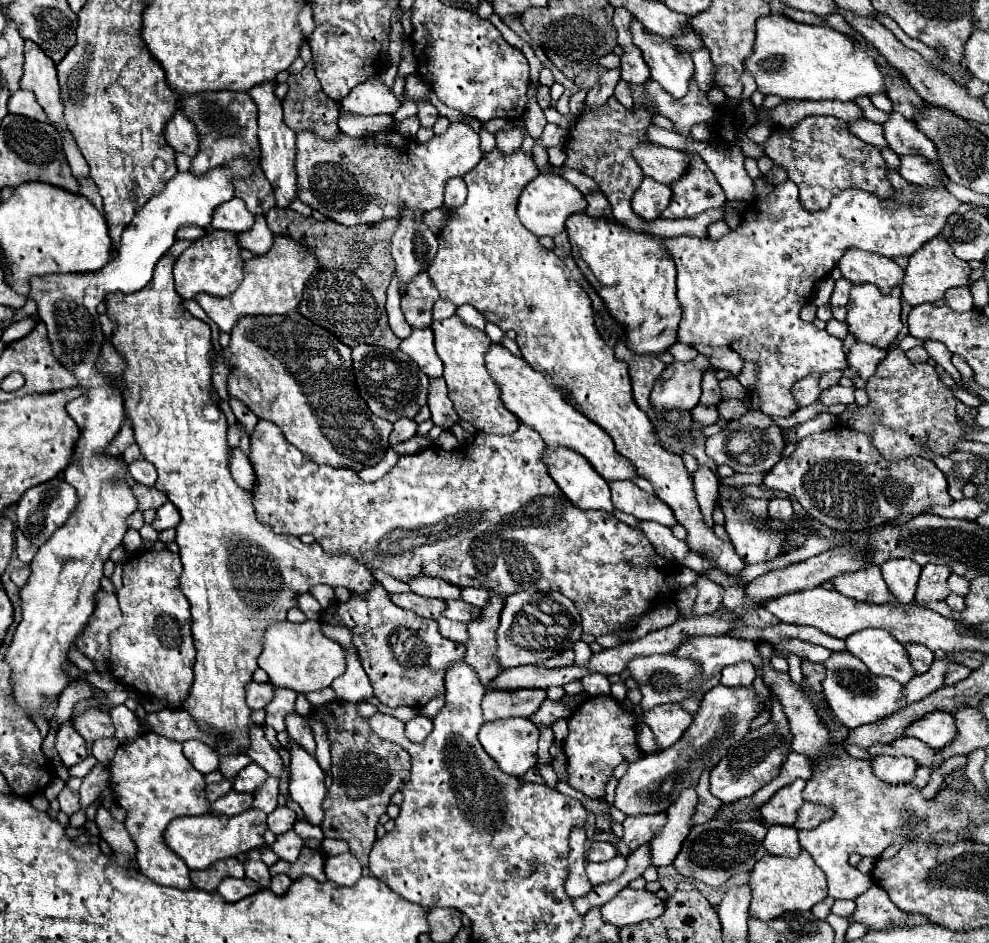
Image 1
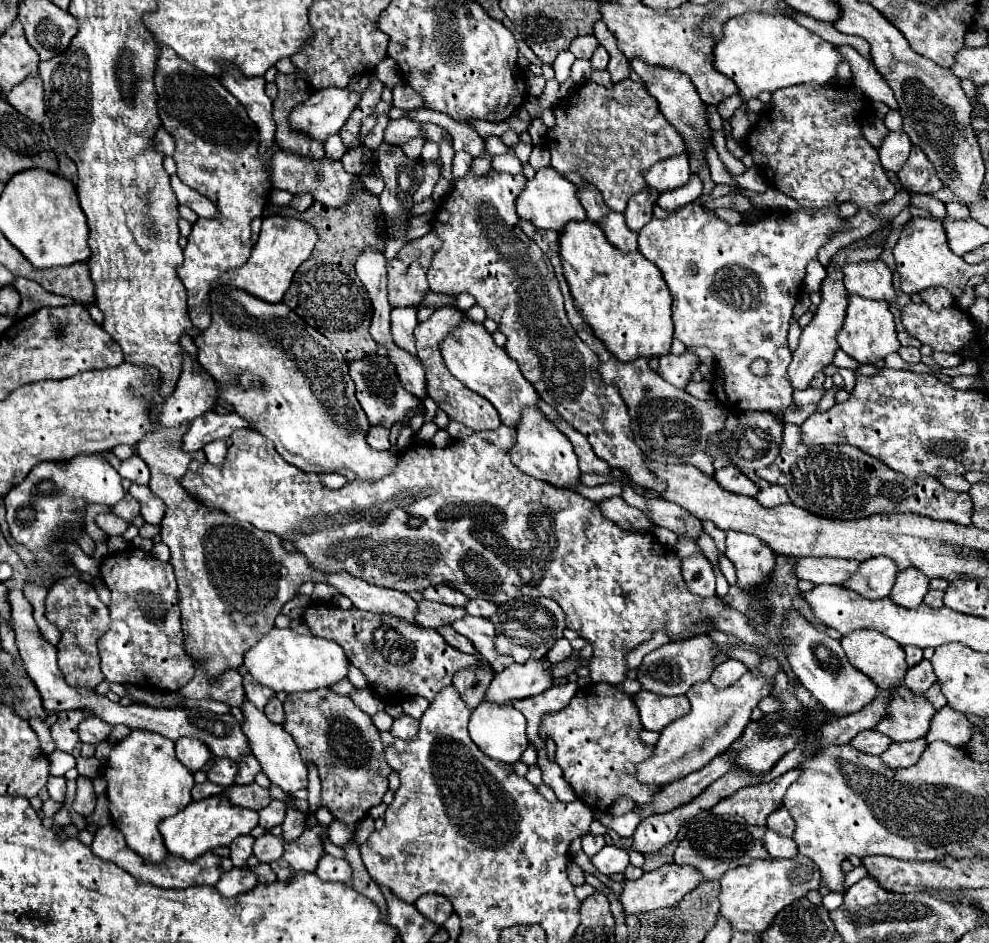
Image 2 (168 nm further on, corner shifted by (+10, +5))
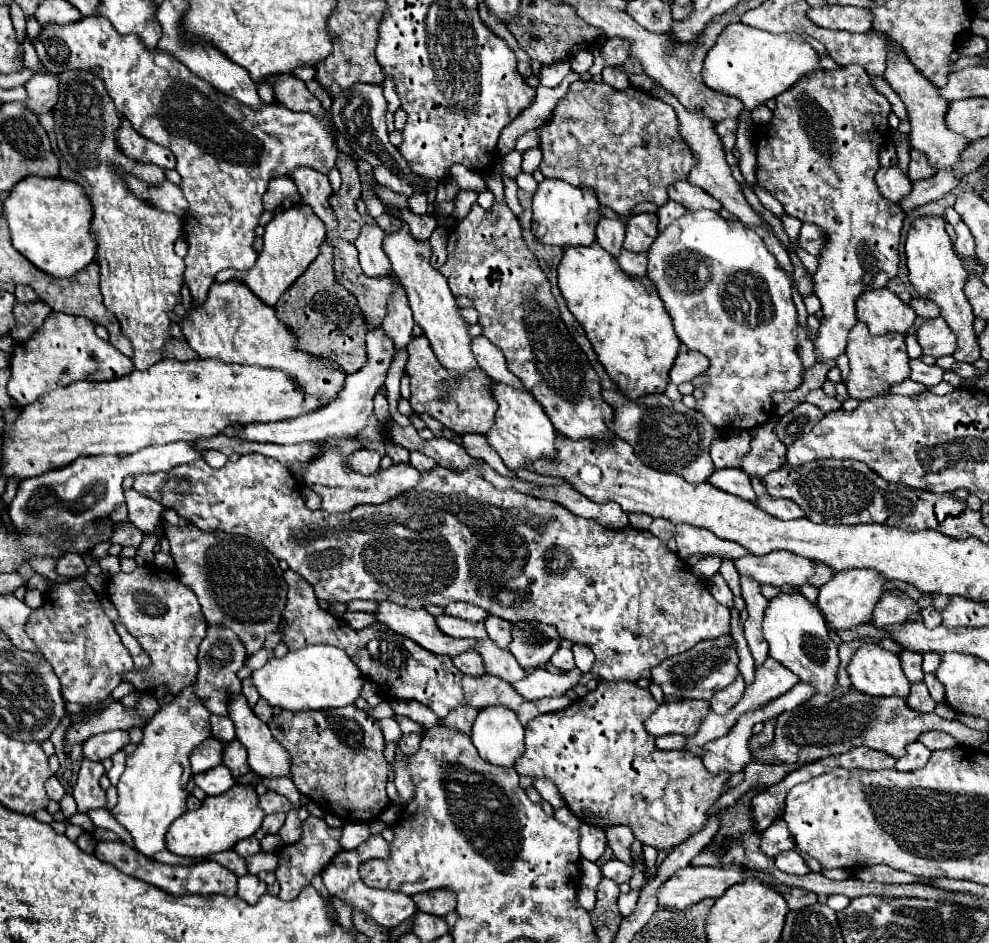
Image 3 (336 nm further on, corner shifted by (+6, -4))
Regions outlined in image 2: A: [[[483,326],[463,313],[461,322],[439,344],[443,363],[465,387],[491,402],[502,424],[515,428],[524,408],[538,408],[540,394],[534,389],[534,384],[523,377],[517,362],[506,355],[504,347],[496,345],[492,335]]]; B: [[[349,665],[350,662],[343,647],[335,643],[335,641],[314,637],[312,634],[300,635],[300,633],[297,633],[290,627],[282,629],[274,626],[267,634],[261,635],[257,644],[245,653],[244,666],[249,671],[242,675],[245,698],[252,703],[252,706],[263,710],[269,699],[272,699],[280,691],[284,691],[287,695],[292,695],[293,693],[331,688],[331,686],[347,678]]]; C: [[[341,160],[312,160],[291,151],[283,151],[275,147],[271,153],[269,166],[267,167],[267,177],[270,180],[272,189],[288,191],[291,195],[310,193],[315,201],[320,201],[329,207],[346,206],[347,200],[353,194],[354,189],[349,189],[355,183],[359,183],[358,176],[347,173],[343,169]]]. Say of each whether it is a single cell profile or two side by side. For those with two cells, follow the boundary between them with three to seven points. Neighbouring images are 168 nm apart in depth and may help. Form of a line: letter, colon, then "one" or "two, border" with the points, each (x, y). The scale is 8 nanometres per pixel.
A: one
B: two, border (247, 672), (261, 683), (275, 693)
C: one

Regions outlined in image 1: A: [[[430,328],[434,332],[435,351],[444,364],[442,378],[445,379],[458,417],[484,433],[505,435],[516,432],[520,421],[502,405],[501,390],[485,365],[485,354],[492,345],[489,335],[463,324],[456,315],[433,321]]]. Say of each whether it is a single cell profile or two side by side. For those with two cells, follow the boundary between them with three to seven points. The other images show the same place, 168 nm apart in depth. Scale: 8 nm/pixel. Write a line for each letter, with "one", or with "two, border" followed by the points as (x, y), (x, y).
A: one

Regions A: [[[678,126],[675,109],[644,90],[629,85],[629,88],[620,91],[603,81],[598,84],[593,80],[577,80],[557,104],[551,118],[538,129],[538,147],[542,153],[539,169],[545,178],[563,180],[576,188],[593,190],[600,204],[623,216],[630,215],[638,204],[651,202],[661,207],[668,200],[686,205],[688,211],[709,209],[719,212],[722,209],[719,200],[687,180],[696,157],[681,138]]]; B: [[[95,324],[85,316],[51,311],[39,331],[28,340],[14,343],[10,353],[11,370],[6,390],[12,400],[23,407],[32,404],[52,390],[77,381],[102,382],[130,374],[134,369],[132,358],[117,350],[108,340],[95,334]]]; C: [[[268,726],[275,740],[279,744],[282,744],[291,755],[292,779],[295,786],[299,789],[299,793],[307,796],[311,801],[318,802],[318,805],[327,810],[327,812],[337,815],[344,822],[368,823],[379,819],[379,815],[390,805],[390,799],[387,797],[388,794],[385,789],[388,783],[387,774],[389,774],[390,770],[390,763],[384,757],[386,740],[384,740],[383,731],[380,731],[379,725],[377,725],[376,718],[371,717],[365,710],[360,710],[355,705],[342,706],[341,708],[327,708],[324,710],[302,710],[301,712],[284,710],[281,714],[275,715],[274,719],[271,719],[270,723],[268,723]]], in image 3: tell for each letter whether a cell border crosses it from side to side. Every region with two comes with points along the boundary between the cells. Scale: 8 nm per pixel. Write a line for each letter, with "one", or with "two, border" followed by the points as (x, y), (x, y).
A: two, border (686, 179), (676, 180), (666, 189), (668, 199)
B: one
C: one

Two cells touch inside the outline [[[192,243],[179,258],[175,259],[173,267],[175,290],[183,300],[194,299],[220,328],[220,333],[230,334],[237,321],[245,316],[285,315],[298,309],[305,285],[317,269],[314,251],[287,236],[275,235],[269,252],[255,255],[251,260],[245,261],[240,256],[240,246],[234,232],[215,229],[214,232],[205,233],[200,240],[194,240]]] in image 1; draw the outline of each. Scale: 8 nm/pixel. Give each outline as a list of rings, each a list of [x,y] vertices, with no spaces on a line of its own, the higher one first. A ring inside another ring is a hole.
[[[215,229],[192,243],[174,262],[174,284],[179,297],[186,300],[194,299],[196,294],[202,293],[217,297],[233,294],[243,280],[244,263],[239,253],[236,233]]]
[[[275,235],[269,252],[244,261],[243,280],[233,294],[217,297],[202,293],[196,294],[194,300],[220,328],[220,333],[230,334],[237,321],[245,316],[285,315],[298,309],[305,285],[316,269],[313,250],[287,236]]]

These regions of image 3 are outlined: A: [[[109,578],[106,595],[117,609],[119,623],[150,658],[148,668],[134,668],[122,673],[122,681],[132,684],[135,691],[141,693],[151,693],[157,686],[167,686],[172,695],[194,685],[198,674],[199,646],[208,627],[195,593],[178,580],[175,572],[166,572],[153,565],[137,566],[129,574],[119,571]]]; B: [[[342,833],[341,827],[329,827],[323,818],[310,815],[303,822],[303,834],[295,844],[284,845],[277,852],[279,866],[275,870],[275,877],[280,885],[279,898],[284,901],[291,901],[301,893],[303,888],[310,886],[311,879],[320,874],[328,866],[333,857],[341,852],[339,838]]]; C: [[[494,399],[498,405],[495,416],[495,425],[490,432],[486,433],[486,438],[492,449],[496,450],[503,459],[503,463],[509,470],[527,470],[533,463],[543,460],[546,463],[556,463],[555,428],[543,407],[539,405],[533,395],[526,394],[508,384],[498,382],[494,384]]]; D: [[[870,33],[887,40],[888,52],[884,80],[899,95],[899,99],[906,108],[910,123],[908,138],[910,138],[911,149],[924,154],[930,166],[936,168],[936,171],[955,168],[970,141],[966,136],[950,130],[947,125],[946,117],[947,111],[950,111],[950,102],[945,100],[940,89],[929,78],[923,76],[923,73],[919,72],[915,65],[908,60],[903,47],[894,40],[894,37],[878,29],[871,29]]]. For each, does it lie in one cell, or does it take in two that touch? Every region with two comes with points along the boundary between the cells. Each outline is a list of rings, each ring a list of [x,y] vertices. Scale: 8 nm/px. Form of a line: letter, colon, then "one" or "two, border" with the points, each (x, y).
A: one
B: one
C: one
D: one

